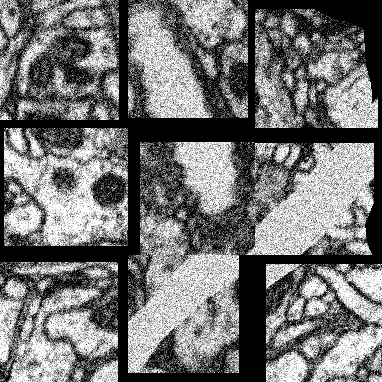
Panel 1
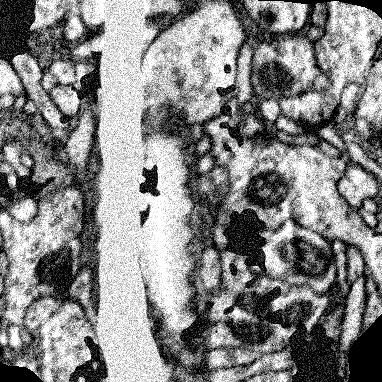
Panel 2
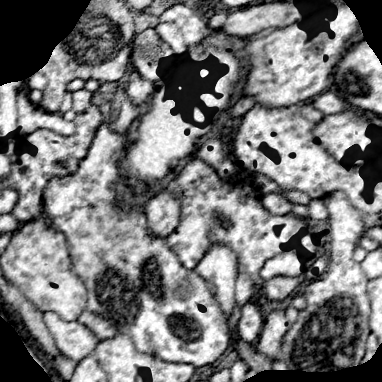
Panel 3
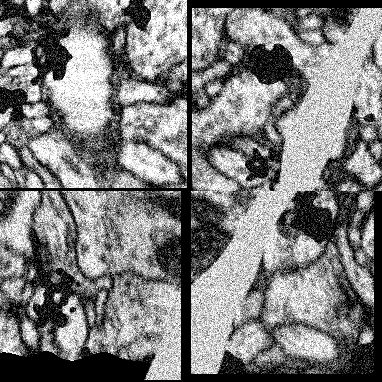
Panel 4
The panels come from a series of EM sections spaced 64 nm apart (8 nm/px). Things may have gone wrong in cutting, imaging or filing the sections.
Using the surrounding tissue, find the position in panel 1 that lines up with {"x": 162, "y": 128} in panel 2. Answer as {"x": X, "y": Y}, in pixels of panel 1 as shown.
{"x": 224, "y": 243}

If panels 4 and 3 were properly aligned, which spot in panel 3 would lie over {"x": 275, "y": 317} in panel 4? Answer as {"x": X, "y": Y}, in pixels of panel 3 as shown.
{"x": 101, "y": 346}

